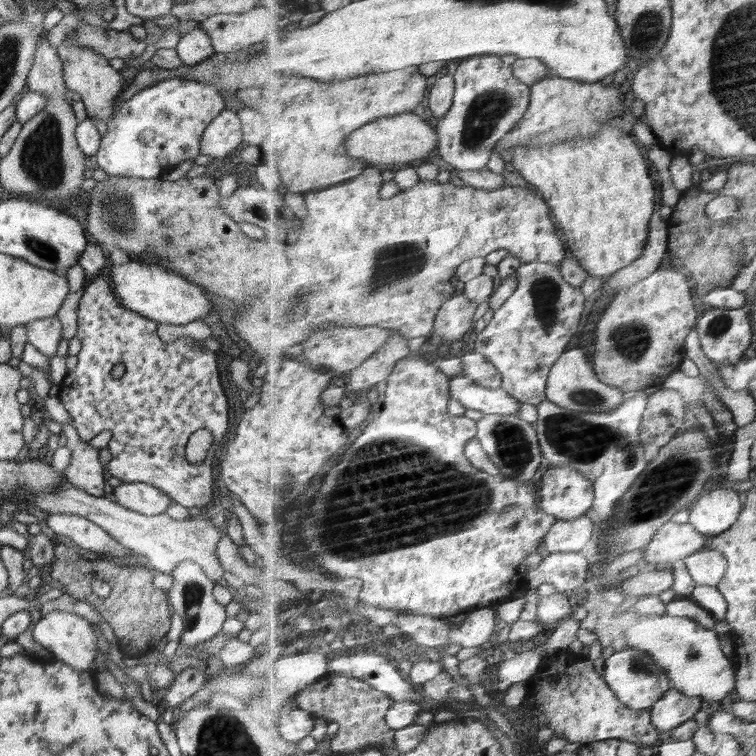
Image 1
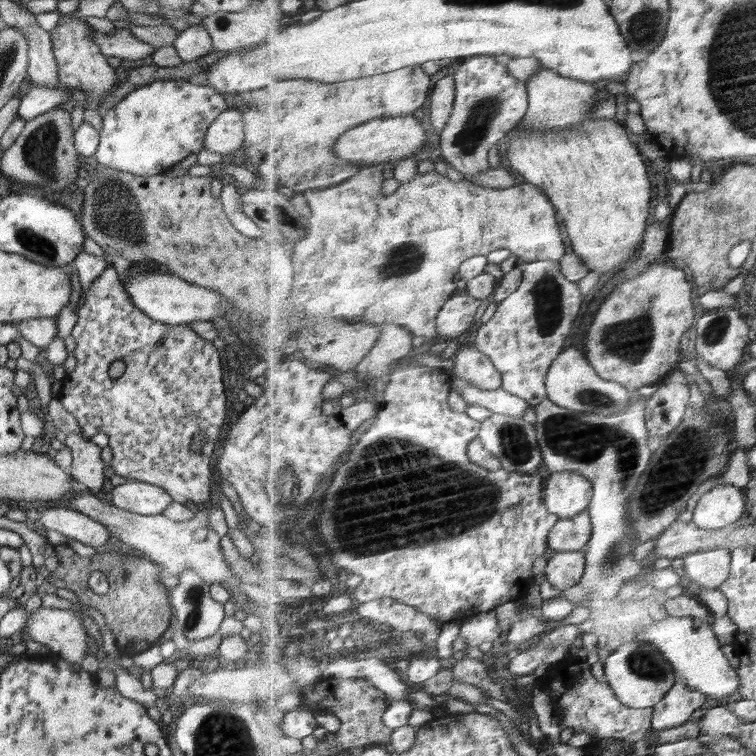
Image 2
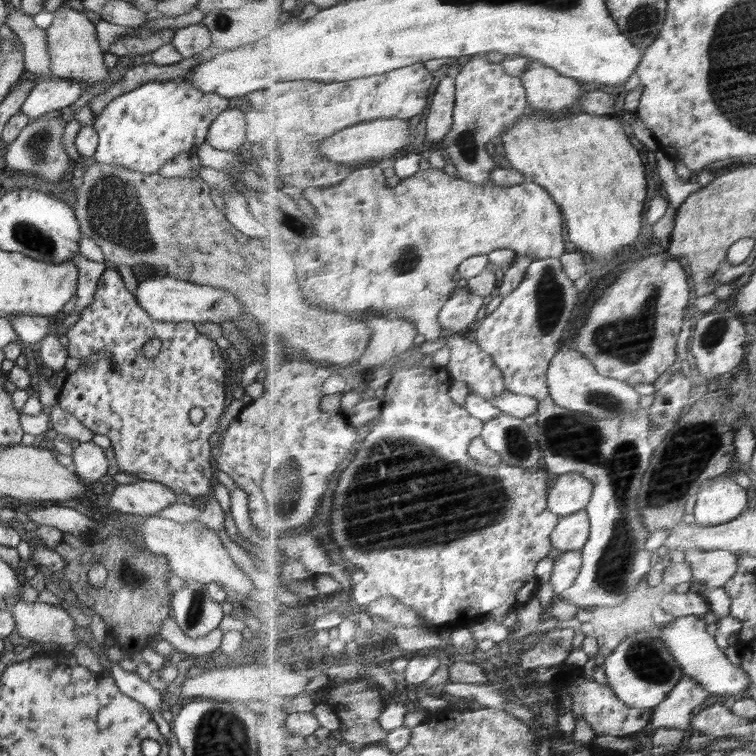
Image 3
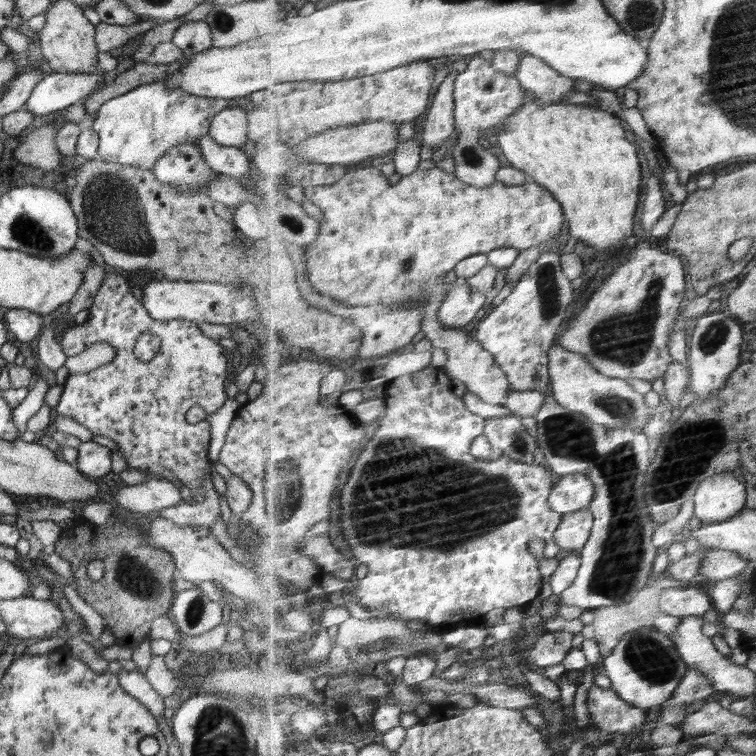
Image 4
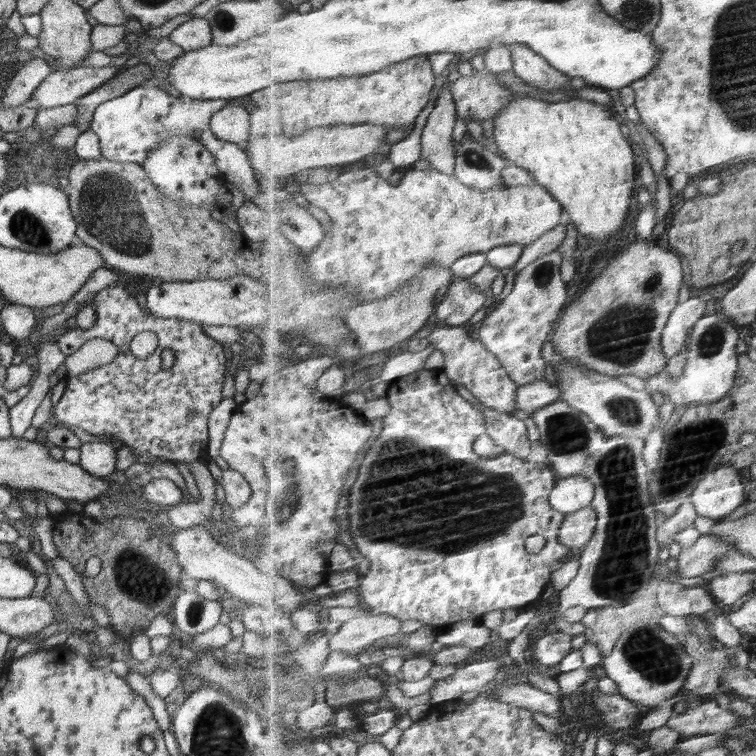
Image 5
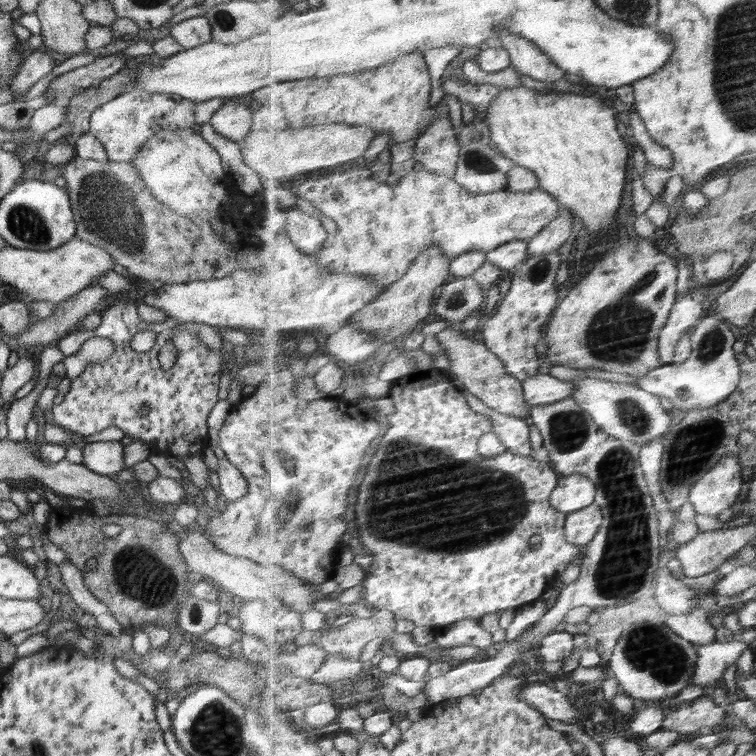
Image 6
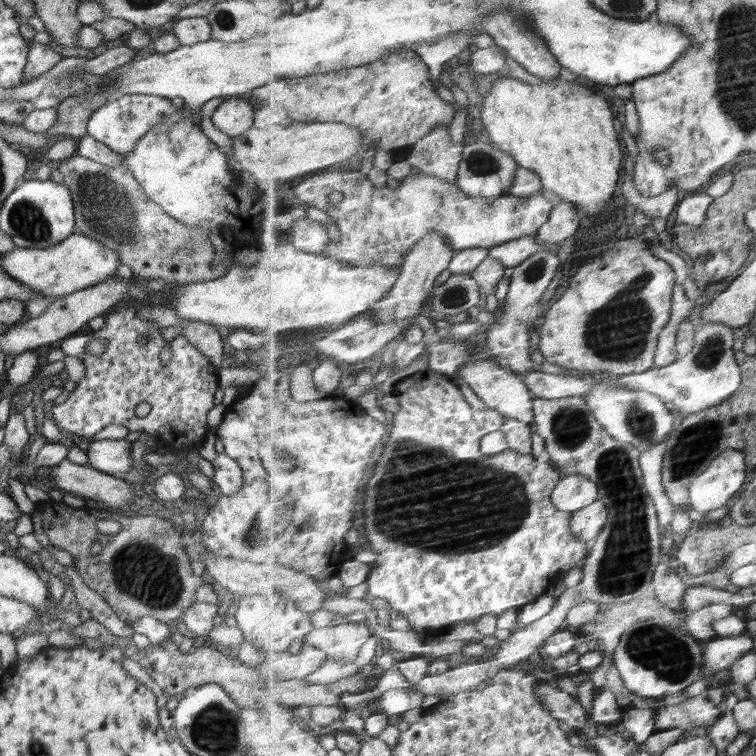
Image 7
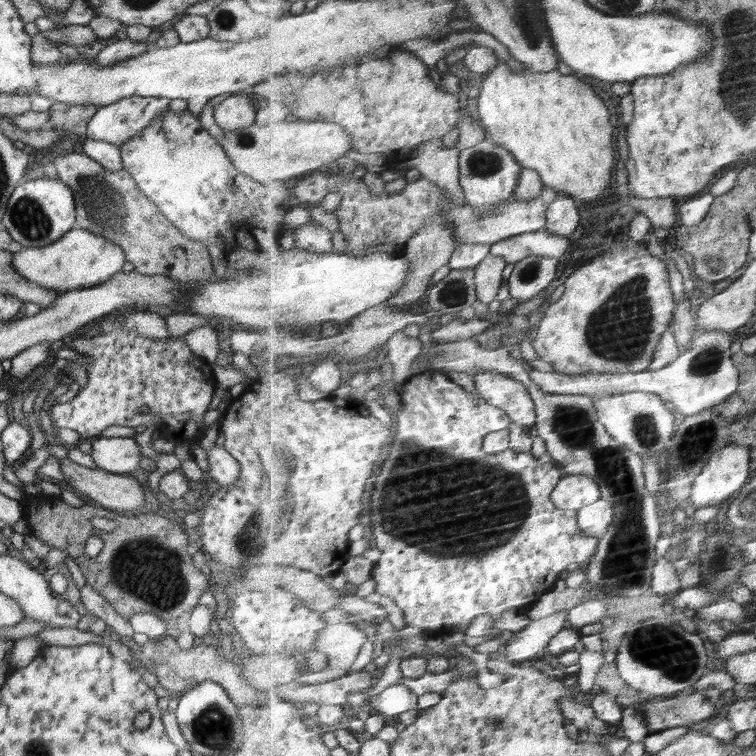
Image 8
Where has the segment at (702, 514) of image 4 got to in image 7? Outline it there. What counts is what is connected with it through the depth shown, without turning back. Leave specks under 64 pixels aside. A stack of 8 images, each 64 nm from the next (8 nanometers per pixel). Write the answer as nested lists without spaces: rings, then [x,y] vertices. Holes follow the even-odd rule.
[[[730,449],[718,456],[710,468],[692,483],[690,505],[704,514],[727,506],[747,486],[747,458],[746,452],[738,449]]]

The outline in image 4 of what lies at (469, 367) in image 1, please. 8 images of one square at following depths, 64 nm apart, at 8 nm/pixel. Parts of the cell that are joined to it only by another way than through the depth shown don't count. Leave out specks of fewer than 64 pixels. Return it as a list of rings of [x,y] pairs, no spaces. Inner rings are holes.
[[[371,166],[347,171],[335,185],[309,186],[303,192],[306,198],[324,212],[320,238],[297,252],[301,268],[304,264],[302,256],[308,256],[308,272],[303,276],[308,295],[313,298],[330,296],[348,307],[429,302],[423,332],[434,348],[443,348],[446,351],[449,361],[444,368],[448,375],[464,382],[472,393],[485,402],[504,405],[515,390],[508,374],[498,364],[496,356],[480,341],[471,340],[464,333],[447,328],[439,320],[439,311],[453,288],[444,285],[444,277],[456,270],[464,259],[480,253],[488,254],[498,248],[516,247],[526,251],[534,246],[548,245],[548,252],[559,253],[558,238],[565,220],[562,203],[540,183],[510,186],[498,182],[494,186],[480,188],[440,167],[418,169],[403,176],[401,182],[394,186],[384,176],[382,166]]]

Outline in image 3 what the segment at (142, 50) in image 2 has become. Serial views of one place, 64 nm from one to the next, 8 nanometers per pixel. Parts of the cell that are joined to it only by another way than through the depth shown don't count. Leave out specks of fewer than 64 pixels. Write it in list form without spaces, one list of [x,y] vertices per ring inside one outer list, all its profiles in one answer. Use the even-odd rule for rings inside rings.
[[[163,28],[162,31],[158,31],[158,33],[154,33],[154,35],[150,35],[145,39],[128,34],[128,36],[120,38],[118,42],[114,42],[106,51],[116,56],[125,55],[134,57],[135,55],[144,55],[156,50],[163,44],[170,43],[174,33],[175,28]]]

